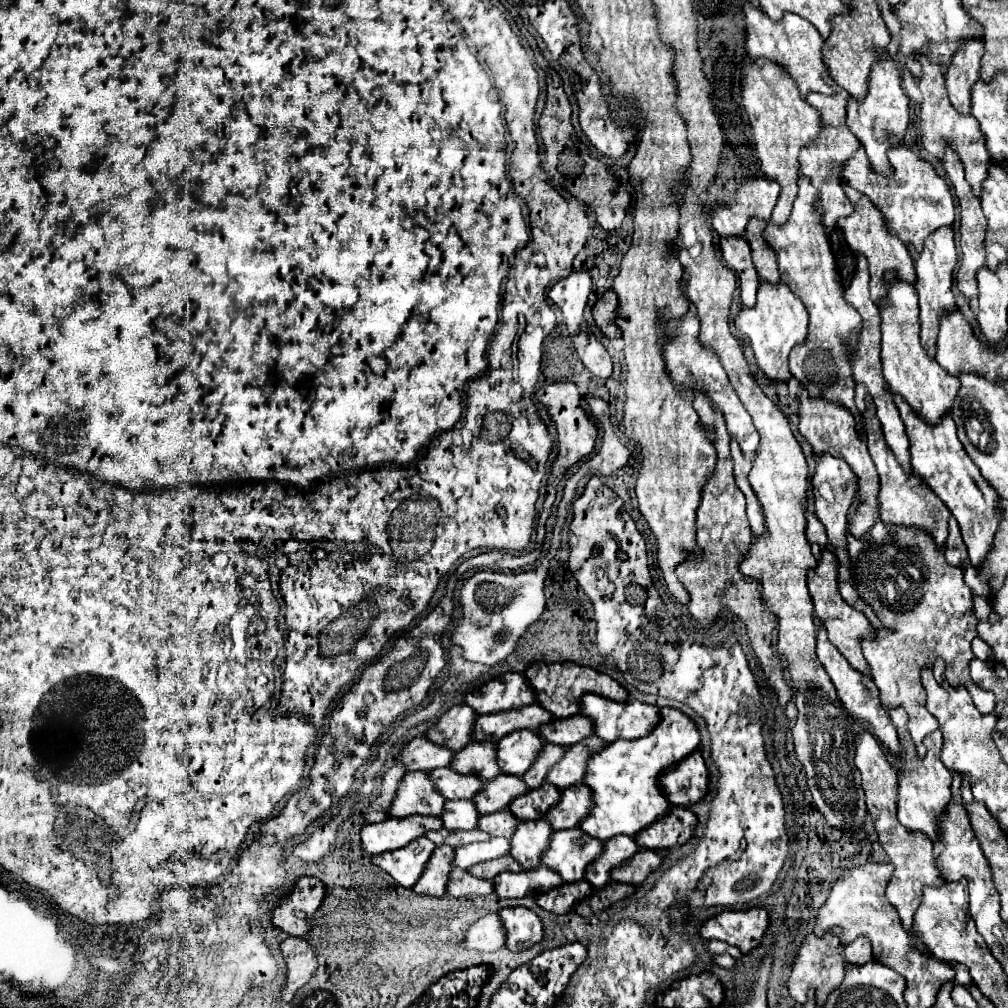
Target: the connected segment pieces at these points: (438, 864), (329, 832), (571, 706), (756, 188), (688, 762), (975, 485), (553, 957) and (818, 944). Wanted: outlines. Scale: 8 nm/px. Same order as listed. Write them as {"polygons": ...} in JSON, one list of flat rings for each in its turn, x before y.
{"polygons":[[[438,846,432,852,420,880,412,886,412,890,416,894,442,896,444,888,446,888,446,882,448,882,448,872,452,870,452,856,454,856,454,848]],[[324,824,322,828,316,828,314,834,292,848,294,856,298,856,300,860,308,860,308,862,316,862,320,858,324,858,330,850,332,850,332,844,336,840,336,830,328,824]],[[534,662,524,670,526,680,532,684,532,690,536,692,536,700,538,704,548,710,554,718,568,718,572,714,580,712,580,696,582,694,598,694,610,700,628,700,628,692,610,676,588,668,588,666,580,666,574,662,554,662,554,664,546,664,546,662]],[[764,176,750,178,738,188,732,206,720,204,712,212,712,228,720,236,742,236,752,216,762,220,768,220,772,216,778,194,780,186,774,180,768,180]],[[694,750,672,768,666,768,658,778,658,784,666,800,674,806,690,806,700,802,708,792,708,770,700,750]],[[894,396,894,404,900,410,900,416,906,424,906,434,910,438,910,456,912,468,926,480,926,484,936,492,936,496,950,508,952,516,958,520,964,544,968,548,968,558,972,566,980,566,986,554,992,548,992,538,1000,522,1000,512,996,510,998,494,984,484,980,472,976,472,976,464,968,460,964,448,960,448,960,440,956,436,956,424,950,414,946,414,938,424,928,424,916,412,912,412,910,404,902,396]],[[574,942,538,954,534,960,530,960,530,966,544,972,544,978,556,976,556,980,570,980,574,970,584,960,586,960,586,948]],[[826,932,822,938,816,938,814,934,808,934,806,940,802,942,802,946,798,948,798,954,794,958,794,964,792,964,792,972,790,972,790,978,788,978,788,992,790,996,798,1002,798,1004,804,1004,806,1000,806,992,808,988,814,988,816,990,816,1004,818,1006,824,1006,824,1000,828,998,828,994,840,986,842,978,844,978,844,968,846,968,846,962,844,958,840,956,838,952,838,946,840,946,840,940,838,936]]]}

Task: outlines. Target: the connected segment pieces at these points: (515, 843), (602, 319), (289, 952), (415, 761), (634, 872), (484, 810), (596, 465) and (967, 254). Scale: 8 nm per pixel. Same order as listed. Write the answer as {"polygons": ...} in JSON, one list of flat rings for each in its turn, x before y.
{"polygons":[[[540,818,540,820,530,820,530,822,520,822,516,826,514,836,510,838,510,856,516,858,516,862,522,868,536,868,540,864,540,856,548,846,552,828,550,824]],[[608,290,608,292,604,292,604,296,602,296,602,298,594,304,594,308,592,308,594,322,596,322,596,326,602,330,602,334,604,334,606,338,618,338,618,336,620,336,620,330,618,330,616,324,614,324,616,306,618,306,616,292,614,292,614,290]],[[288,936,280,944,280,950,282,958,286,960,286,984,282,998,290,1002,296,990,300,990,312,978,316,970,316,956,312,952,312,946,296,936]],[[416,736,410,742,404,744,400,752,400,760,406,770,416,772,422,770,420,766,448,766,452,762,454,752,448,752,448,748,440,748,438,744,432,744,430,740,424,740,424,736]],[[640,848,626,864,616,866,610,872,610,878,626,882,626,884,640,886,646,880,646,876,662,862,664,854,668,854,668,852,656,852,656,850,644,850,644,848]],[[498,774,496,778,482,784,482,788,476,792,472,802,476,804,476,810,480,814,492,814,492,812,506,810,508,804,516,796,522,796,524,792,528,792,528,788,520,778]],[[604,426,604,440,600,446,600,452,594,454,586,464,590,472,598,472,602,476,612,476,614,470,624,468,626,464,626,456,630,458,628,448,618,440,618,436,614,434,614,430,608,426]],[[952,148,944,150,942,164,944,164,944,170,948,174,950,184,954,186,954,194,956,194,958,204,960,204,960,250,962,250,962,258,960,258,960,268,956,272,956,284,966,298,976,298,976,274,974,272,978,272,978,268,984,266,984,222,986,222,986,218,980,212,980,198,974,196,970,184,964,178,962,160,958,158,958,154]]]}

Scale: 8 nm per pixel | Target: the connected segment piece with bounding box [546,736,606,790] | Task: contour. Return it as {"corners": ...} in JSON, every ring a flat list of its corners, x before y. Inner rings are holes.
{"corners":[[590,736,590,738,584,738,584,740,576,742,576,744,572,744,572,746,568,746,564,756,562,756,562,760,556,762,548,770,546,780,550,784,554,784,556,788,560,788,560,790,566,788,568,784,582,782,590,754,602,750,604,746,606,744,598,736]]}

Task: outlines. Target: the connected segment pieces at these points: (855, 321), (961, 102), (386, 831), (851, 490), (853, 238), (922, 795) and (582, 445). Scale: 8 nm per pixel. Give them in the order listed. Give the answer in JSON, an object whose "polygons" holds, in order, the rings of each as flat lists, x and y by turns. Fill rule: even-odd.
{"polygons":[[[800,174,798,196,794,200,792,216,784,224,774,224,772,220,768,220,762,234,778,256,778,270,782,282,788,284,792,292,796,292,810,316,806,340,790,352,790,372,802,382,810,396,842,402,860,424,862,418,854,404,854,380,848,364,848,352,844,346,844,338,848,338,850,344,856,344,856,332,860,332,860,314,844,300,842,288,838,284,834,254,824,234,826,226,820,220,820,212,814,208,818,196,820,194,810,184,810,180]],[[966,38,964,44,958,46,952,62,946,70,946,90,952,106,958,112,970,114,968,92,972,84,980,78,980,60,984,54,984,44,978,38]],[[406,816,406,818,386,818,376,824,366,824,360,830,362,850,368,854,382,854,398,850,412,840,424,836,430,830,440,830,440,818,436,816]],[[822,454,820,460,816,462,816,472,812,476,812,488,814,488,814,506,816,506,816,518,824,524,826,532,828,532,828,540,830,546,834,548,834,556,840,562,838,566,838,582,840,582,840,596,850,604,856,606,874,628,880,628,880,620,876,620,876,614,864,604,864,600,860,600,858,592,854,590,854,584,850,582,850,566,848,566,848,550,846,550,846,522,848,522,848,508,856,496,856,474,852,472,852,468,842,460,842,458,834,458,830,454]],[[844,182,844,192,846,192,848,200,852,202,854,212,852,212,850,216,846,216,846,218,840,218,840,220,838,220,838,226,842,228,844,238,846,238,846,242,850,244,850,249,858,252,858,254,862,254,862,256,866,256,866,260,868,260,872,300,878,302,880,298,886,296,888,286,884,284,882,276,884,276,884,272,888,272,888,270,896,270,896,272,902,276,902,280,914,284,914,280,916,280,916,276,914,276,914,260,912,260,908,248,906,248,904,244,900,244,900,238,890,234,882,212,880,212,862,192,850,188,848,182]],[[892,708,892,710,888,710,888,714,890,714,890,718,892,718,892,722,898,730,898,738,900,738,900,746,902,746,900,768,898,768,898,820,906,828,920,830,920,832,928,834,930,840,936,842,936,836,940,834,938,824,936,824,936,816,944,814,944,810,948,806,948,800,952,800,952,796,950,796,952,774,950,774,948,768,944,768,944,764,940,760,942,732,938,728,928,736,928,740,926,740,928,752,926,752,924,758,920,758,916,754,916,748,910,740,908,730,906,730,906,722,908,722,906,710,904,708]],[[556,382,556,384,546,384,542,386,538,392,536,392,536,400,548,410,548,416,550,420,556,424,556,440,558,440,558,456,556,460,552,462,552,474,548,478,548,490,546,490,546,500,544,500,544,510,542,510,542,516,540,516,540,522,544,522,548,518,548,512,552,508,552,502,554,502,554,496,556,496,556,484,564,478,566,470,570,466,574,466,580,458,588,456,592,450,594,450,594,442,596,442,596,434,598,434,598,428,594,426,594,422,588,418,588,414,584,412,582,404,580,404,580,394,578,394,578,388,576,384,572,382]]]}

